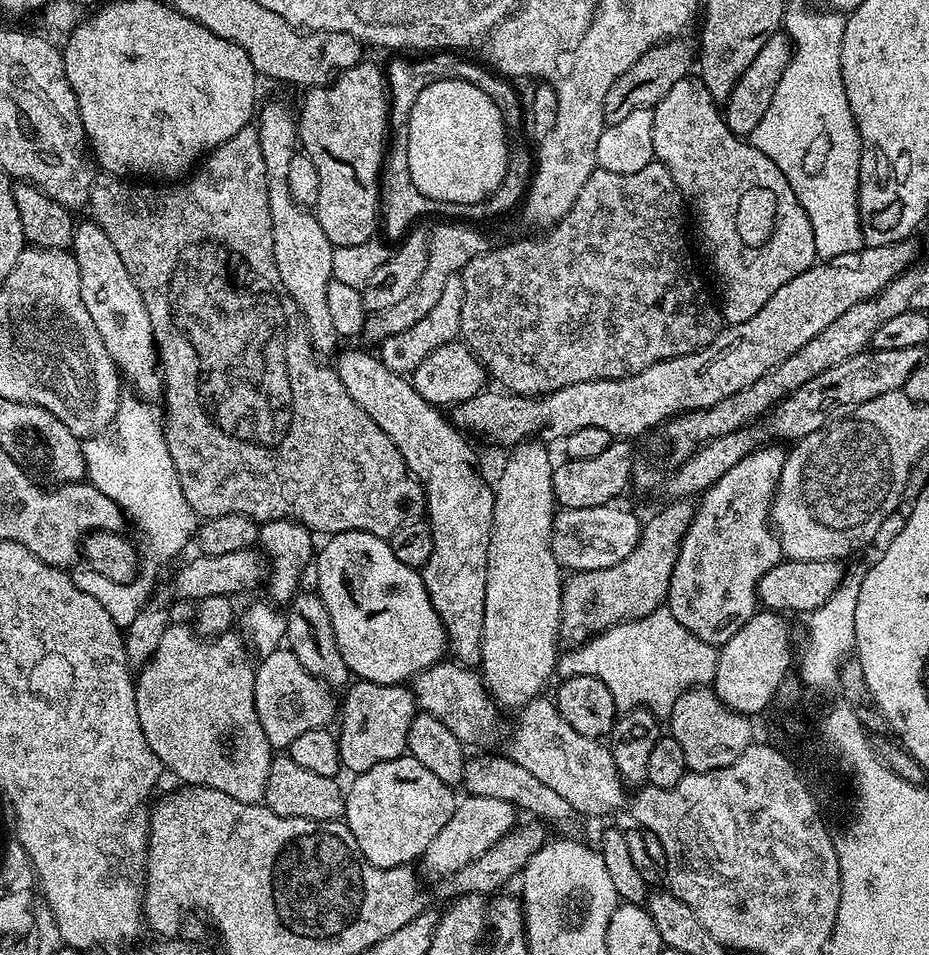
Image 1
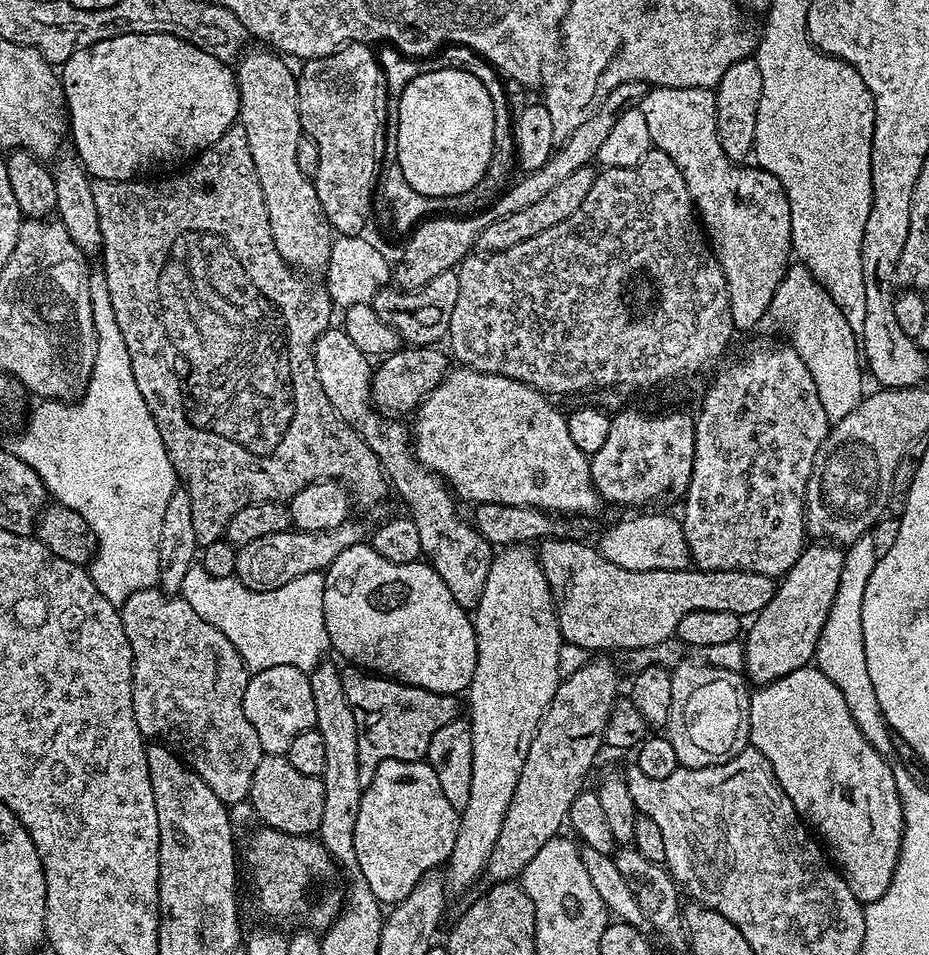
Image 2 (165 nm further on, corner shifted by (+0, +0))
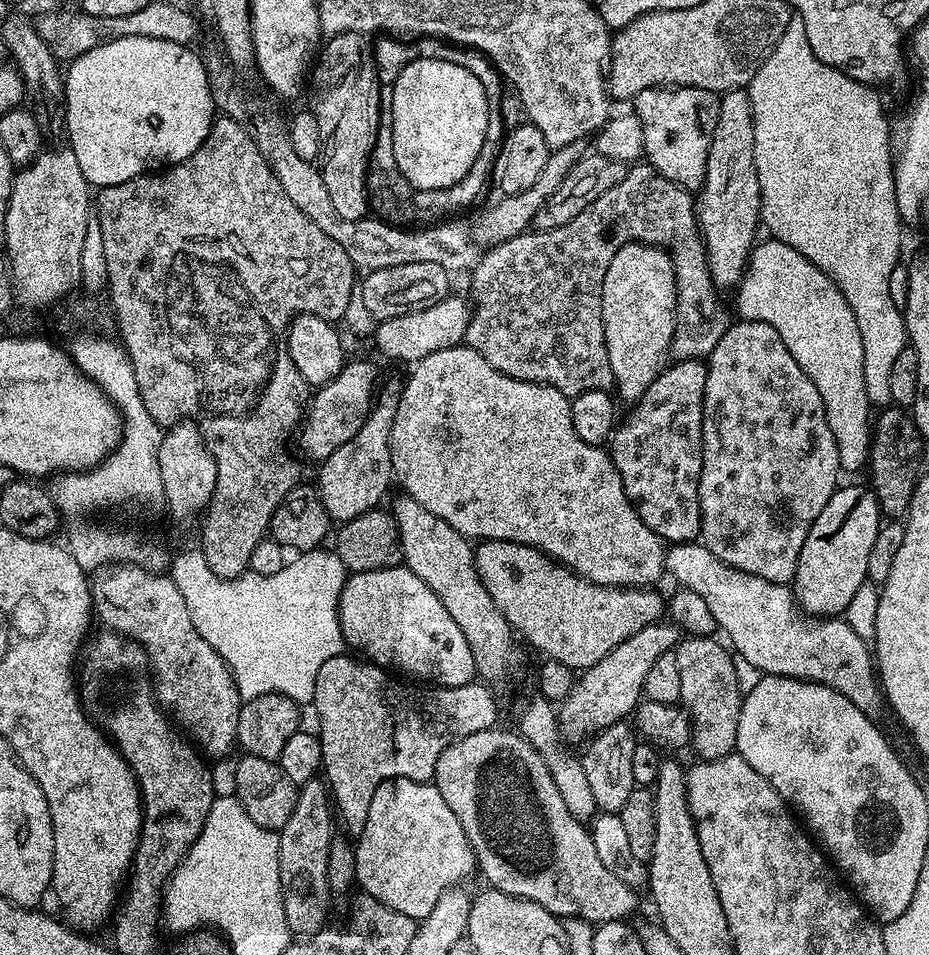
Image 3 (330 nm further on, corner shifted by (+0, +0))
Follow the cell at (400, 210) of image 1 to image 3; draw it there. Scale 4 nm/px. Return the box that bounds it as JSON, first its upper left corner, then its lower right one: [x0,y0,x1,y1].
[366,34,506,222]

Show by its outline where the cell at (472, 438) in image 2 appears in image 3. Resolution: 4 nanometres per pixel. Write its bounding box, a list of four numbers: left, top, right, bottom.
[390,346,666,588]

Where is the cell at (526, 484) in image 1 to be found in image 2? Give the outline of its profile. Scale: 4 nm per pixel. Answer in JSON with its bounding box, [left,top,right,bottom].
[446,543,562,892]

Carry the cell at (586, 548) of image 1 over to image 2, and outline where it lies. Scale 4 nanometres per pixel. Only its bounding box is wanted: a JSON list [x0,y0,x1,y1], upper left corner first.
[598,516,690,570]

